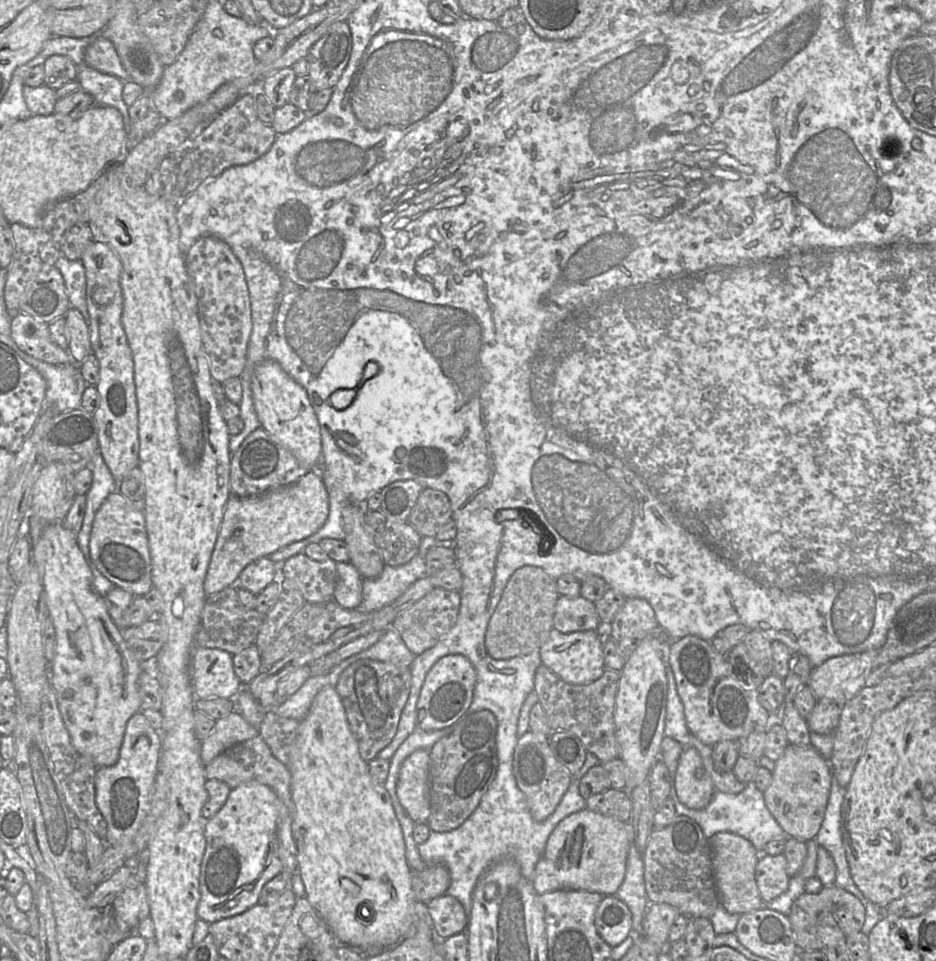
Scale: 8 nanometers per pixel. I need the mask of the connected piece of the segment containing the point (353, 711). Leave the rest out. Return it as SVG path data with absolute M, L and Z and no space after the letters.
M361 659L352 663L339 675L335 689L341 698L350 730L358 742L359 753L365 761L376 759L378 753L394 738L402 710L409 697L410 686L409 667L400 667L370 659Z

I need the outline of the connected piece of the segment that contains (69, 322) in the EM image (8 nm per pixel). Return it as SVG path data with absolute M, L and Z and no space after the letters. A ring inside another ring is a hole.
M72 307L65 313L64 320L67 350L75 362L80 364L92 354L88 321L83 317L81 312Z

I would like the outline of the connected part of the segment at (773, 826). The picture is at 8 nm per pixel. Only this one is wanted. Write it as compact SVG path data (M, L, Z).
M750 781L738 794L729 794L714 791L709 804L701 810L694 810L683 805L677 798L672 783L670 796L674 802L678 816L687 816L694 820L702 829L707 839L719 832L731 832L750 841L754 848L760 852L772 840L786 840L789 836L778 824L765 805L763 792L758 790L755 783Z

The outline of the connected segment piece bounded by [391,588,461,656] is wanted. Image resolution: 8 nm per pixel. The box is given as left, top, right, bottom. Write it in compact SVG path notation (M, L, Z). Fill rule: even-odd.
M433 588L412 606L397 615L391 627L399 633L411 653L417 656L433 647L453 627L457 620L460 602L459 591Z

